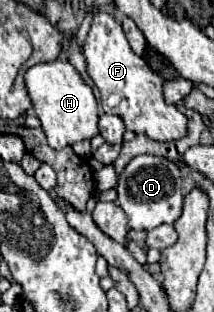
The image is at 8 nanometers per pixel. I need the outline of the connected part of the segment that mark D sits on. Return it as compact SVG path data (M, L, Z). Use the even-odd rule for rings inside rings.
M157 155L133 157L117 181L117 203L129 217L129 227L135 231L149 231L161 223L175 223L181 215L183 193L181 193L179 167Z

